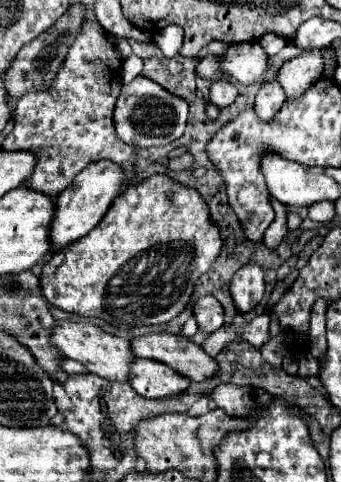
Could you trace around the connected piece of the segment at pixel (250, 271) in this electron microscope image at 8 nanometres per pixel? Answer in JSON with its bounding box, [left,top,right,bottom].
[231,264,265,314]

